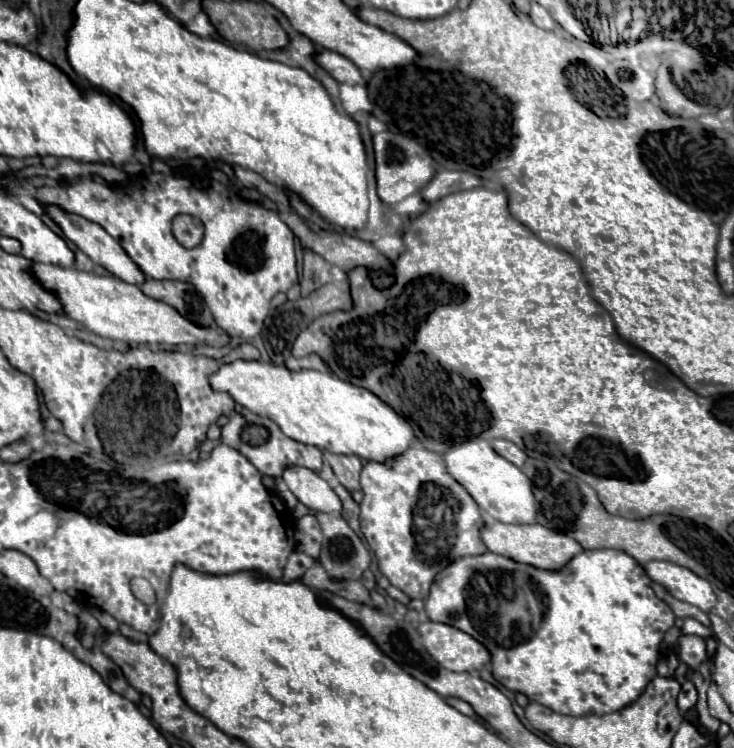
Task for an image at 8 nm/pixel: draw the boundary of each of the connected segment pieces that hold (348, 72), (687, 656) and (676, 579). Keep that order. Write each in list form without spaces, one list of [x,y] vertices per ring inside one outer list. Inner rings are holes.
[[[318,50],[316,62],[320,68],[324,68],[334,80],[338,82],[346,82],[346,84],[366,84],[366,80],[362,78],[362,72],[344,56],[330,52],[330,50]]]
[[[682,636],[680,638],[680,660],[690,668],[700,668],[700,664],[708,662],[706,642],[700,636]]]
[[[652,560],[646,564],[646,574],[652,578],[652,582],[668,588],[668,592],[682,602],[694,604],[704,612],[710,612],[716,606],[712,584],[694,574],[690,568],[666,560]]]

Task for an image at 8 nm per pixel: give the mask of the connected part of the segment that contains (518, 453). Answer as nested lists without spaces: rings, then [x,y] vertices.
[[[492,440],[490,444],[492,444],[492,448],[494,448],[502,458],[510,460],[510,462],[516,464],[518,468],[524,466],[524,462],[526,462],[528,456],[526,456],[516,444],[512,444],[512,442],[508,442],[508,440]]]

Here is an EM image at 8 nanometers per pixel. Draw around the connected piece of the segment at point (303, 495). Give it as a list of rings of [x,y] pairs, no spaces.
[[[292,466],[284,470],[282,480],[286,482],[288,490],[298,498],[298,502],[308,506],[310,510],[340,514],[340,498],[316,472],[302,466]]]

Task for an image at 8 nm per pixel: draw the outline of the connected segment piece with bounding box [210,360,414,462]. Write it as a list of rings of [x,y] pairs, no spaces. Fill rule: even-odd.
[[[234,360],[222,364],[210,376],[210,386],[216,392],[230,394],[238,406],[270,418],[288,438],[332,454],[356,454],[364,460],[384,462],[404,452],[414,440],[412,426],[386,402],[366,388],[358,388],[328,372],[292,372],[286,366],[264,360]]]

